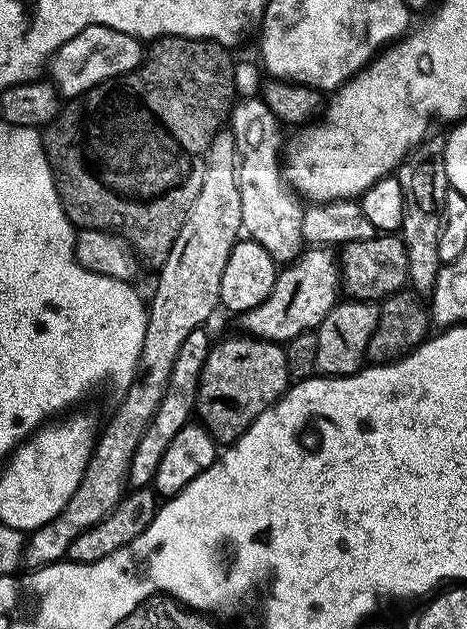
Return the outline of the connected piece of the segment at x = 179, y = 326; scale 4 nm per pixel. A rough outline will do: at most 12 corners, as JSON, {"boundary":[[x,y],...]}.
{"boundary":[[235,138],[202,192],[150,298],[138,372],[78,492],[31,531],[25,567],[65,561],[129,493],[178,352],[221,309],[244,230]]}

